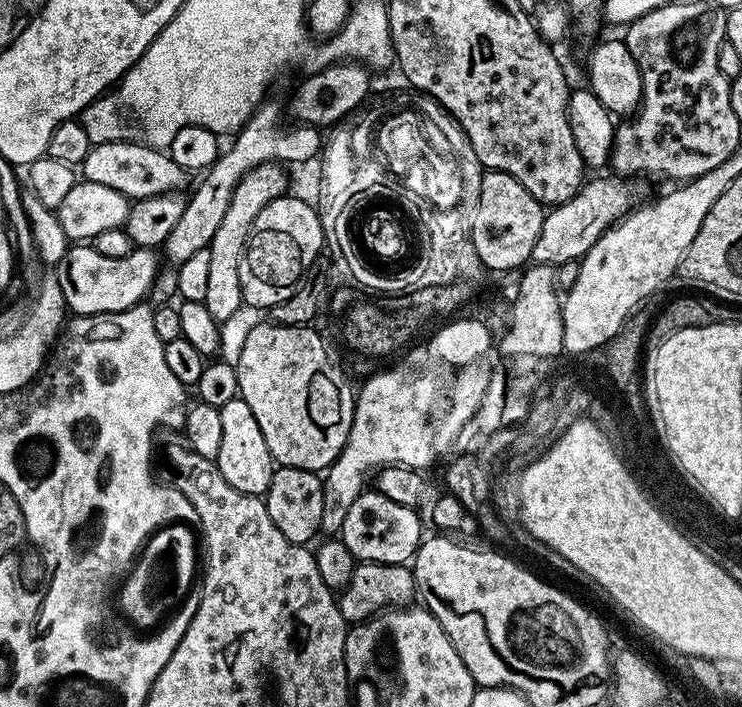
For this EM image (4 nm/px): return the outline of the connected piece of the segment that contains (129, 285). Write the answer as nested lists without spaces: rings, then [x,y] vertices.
[[[72,246],[68,253],[55,265],[54,275],[62,286],[65,305],[73,308],[76,316],[100,316],[104,312],[121,312],[127,308],[133,308],[135,304],[145,299],[148,291],[153,291],[156,277],[158,275],[158,263],[156,264],[157,253],[150,248],[133,247],[126,258],[106,258],[106,254],[98,254],[91,246]]]

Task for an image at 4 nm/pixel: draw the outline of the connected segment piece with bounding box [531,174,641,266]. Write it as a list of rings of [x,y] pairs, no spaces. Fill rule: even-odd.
[[[615,174],[597,176],[600,176],[597,180],[589,179],[581,184],[574,198],[570,198],[565,204],[555,205],[545,215],[542,230],[538,230],[538,242],[534,242],[532,264],[558,266],[562,262],[580,260],[590,250],[590,246],[594,246],[594,242],[602,238],[607,228],[618,223],[641,203],[640,188],[636,185],[639,183],[635,179],[621,178]]]

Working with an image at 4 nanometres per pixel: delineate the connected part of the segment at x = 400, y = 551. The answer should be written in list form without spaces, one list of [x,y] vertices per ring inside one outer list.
[[[365,490],[356,499],[354,506],[346,510],[346,518],[338,536],[357,561],[407,565],[422,543],[420,526],[422,519],[417,509],[398,506],[398,502],[390,502],[390,498],[383,496],[378,490]]]

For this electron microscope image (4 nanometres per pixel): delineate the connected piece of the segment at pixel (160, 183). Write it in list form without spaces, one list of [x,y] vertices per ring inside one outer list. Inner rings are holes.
[[[126,139],[92,145],[90,154],[86,154],[82,165],[83,179],[102,182],[102,186],[118,190],[118,194],[127,196],[129,201],[179,192],[185,187],[183,184],[190,179],[189,173],[178,166],[178,162],[174,162],[167,151],[152,148],[143,142],[132,143],[131,139]]]

